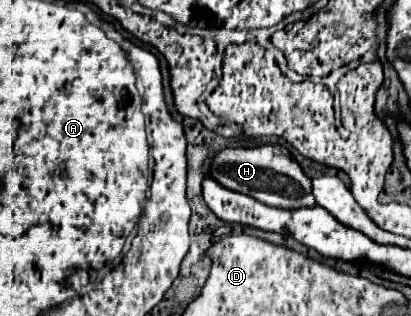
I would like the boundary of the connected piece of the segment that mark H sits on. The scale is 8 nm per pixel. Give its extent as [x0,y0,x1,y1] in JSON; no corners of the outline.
[209,145,315,209]

